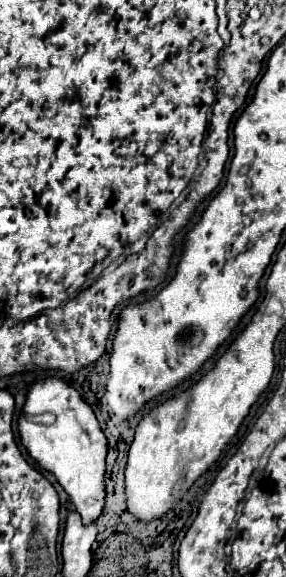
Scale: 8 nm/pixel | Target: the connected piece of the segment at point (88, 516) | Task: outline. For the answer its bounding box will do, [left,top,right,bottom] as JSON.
[18,375,106,523]

